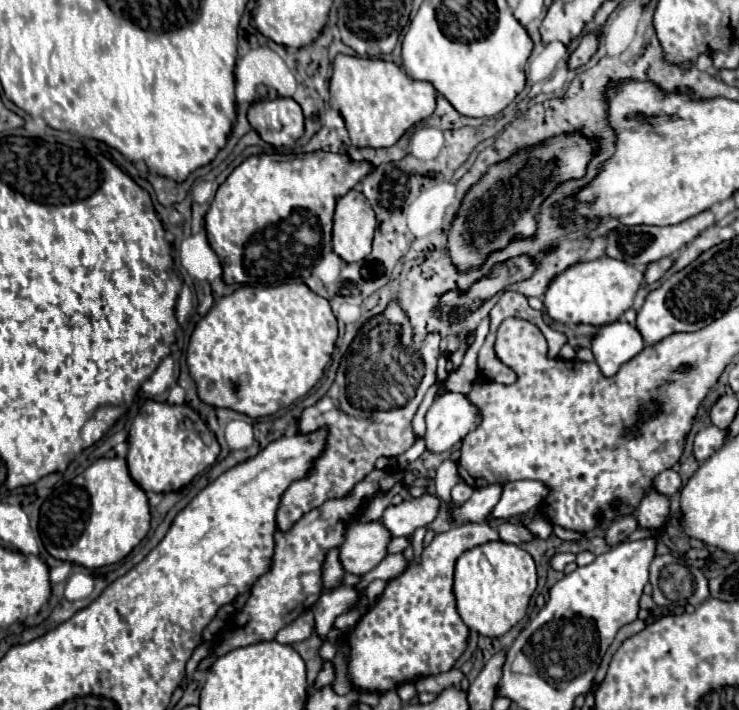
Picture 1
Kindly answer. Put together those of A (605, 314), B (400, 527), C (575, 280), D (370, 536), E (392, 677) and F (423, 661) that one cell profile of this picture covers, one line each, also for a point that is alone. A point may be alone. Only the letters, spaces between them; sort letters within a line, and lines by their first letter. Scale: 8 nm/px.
A C
B
D
E F

